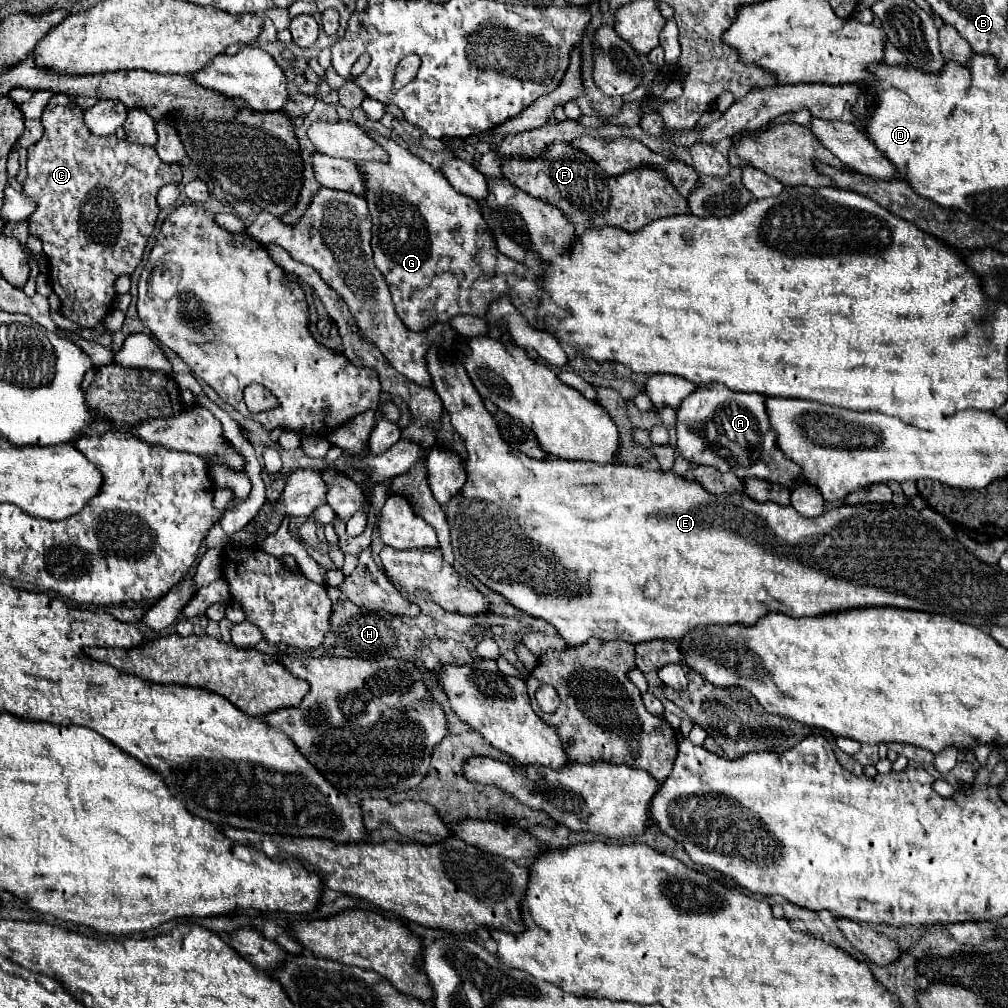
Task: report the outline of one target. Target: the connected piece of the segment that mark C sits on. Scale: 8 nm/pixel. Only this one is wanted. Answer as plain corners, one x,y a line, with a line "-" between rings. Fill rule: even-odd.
63,93
49,99
47,107
43,109
41,123
45,127
45,135
37,145
29,147
29,175
23,183
25,195
37,203
37,211
31,217
31,235
41,237
43,241
43,253
49,259
51,287
61,299
59,313
81,327
95,329
105,323
105,317
113,307
113,297
117,295
115,279
121,275
131,275
143,257
147,239
155,229
155,219
159,213
155,201
159,189
167,183
181,183
181,167
177,163
163,163
153,147
115,139
113,135
91,135
85,127
81,107
71,103
71,99
-
103,157
109,159
105,165
101,163

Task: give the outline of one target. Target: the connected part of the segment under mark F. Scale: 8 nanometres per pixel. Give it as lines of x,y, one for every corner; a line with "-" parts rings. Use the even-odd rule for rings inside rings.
553,143
537,159
503,161
505,177
519,189
539,197
563,211
575,225
619,227
635,233
655,219
669,215
689,215
687,199
669,183
665,171
657,167
637,167
619,177
609,177
597,163
569,143

